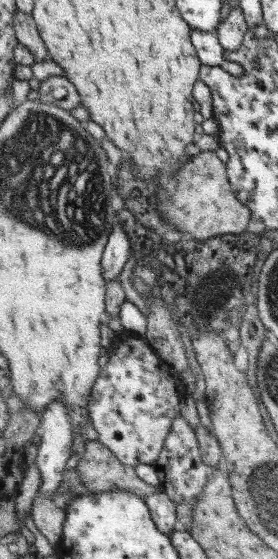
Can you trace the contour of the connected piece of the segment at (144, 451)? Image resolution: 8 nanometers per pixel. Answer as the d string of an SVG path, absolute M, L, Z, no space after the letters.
M142 336L127 338L110 350L110 359L102 368L93 386L89 402L92 425L99 432L99 442L104 444L122 464L137 468L140 464L155 465L161 458L167 436L173 430L173 420L180 416L181 400L178 376L172 376L172 366L168 366L151 344Z

